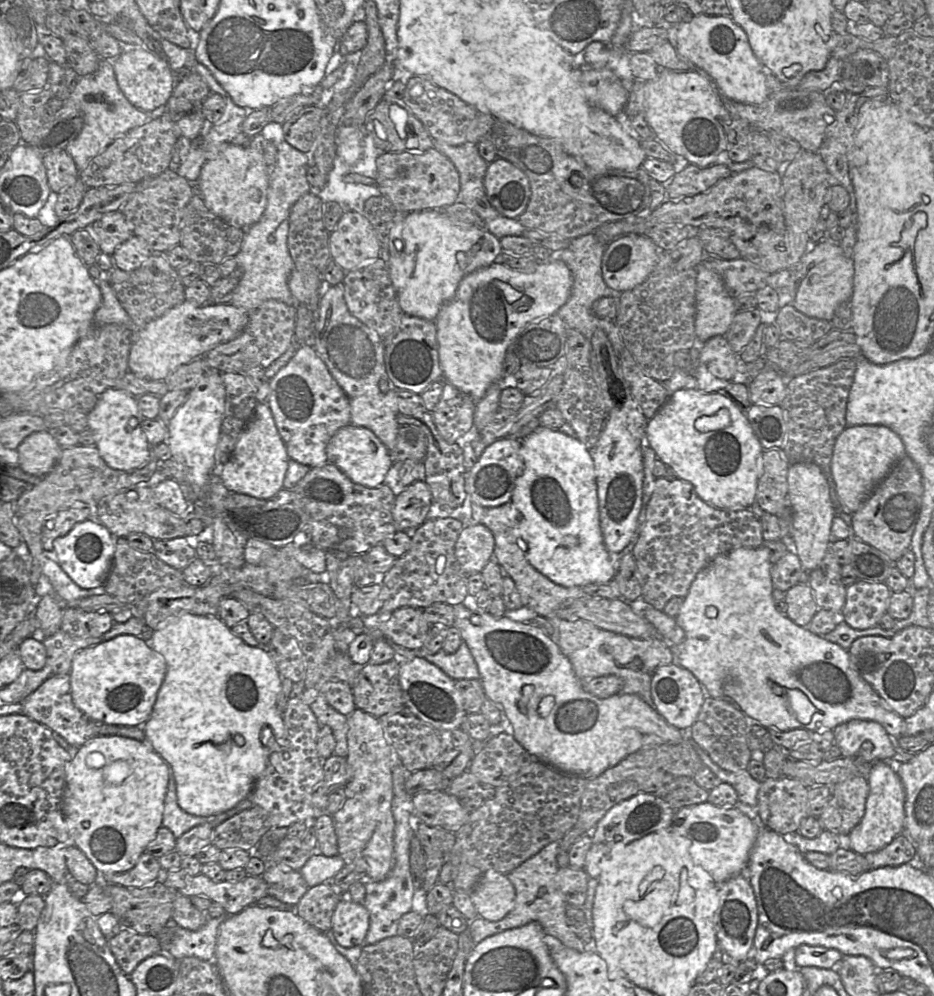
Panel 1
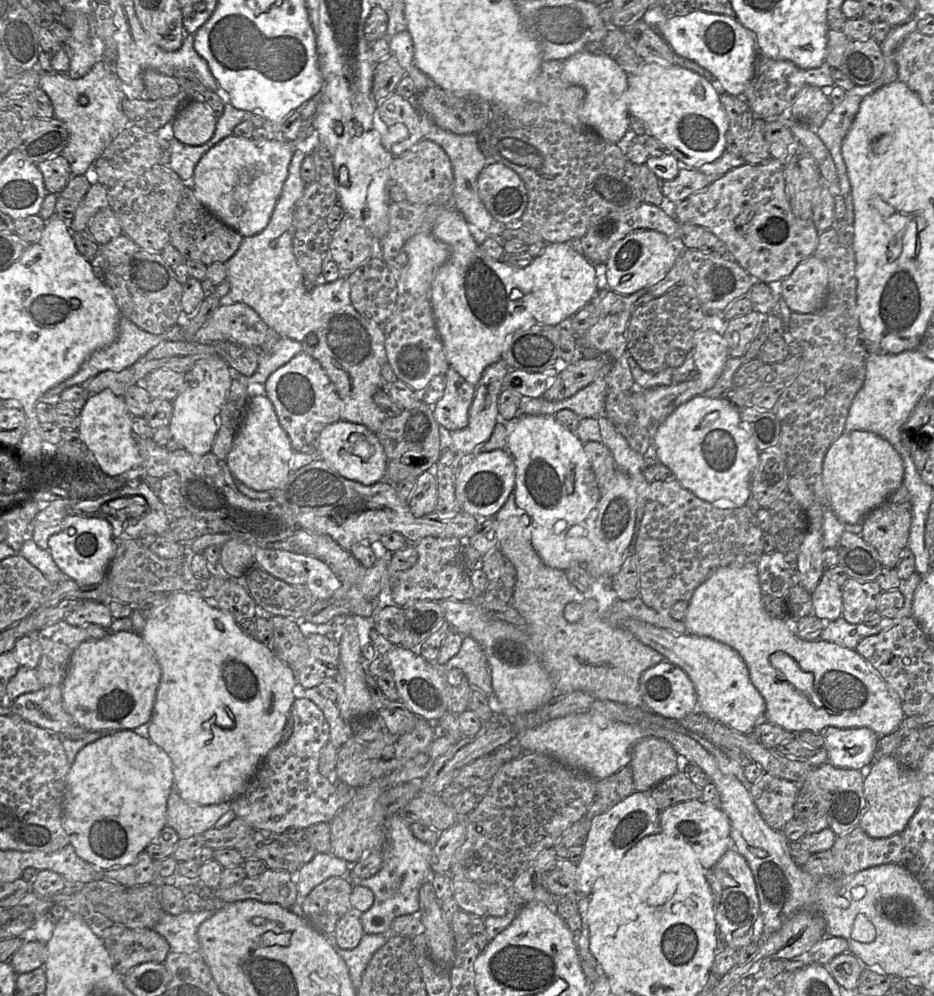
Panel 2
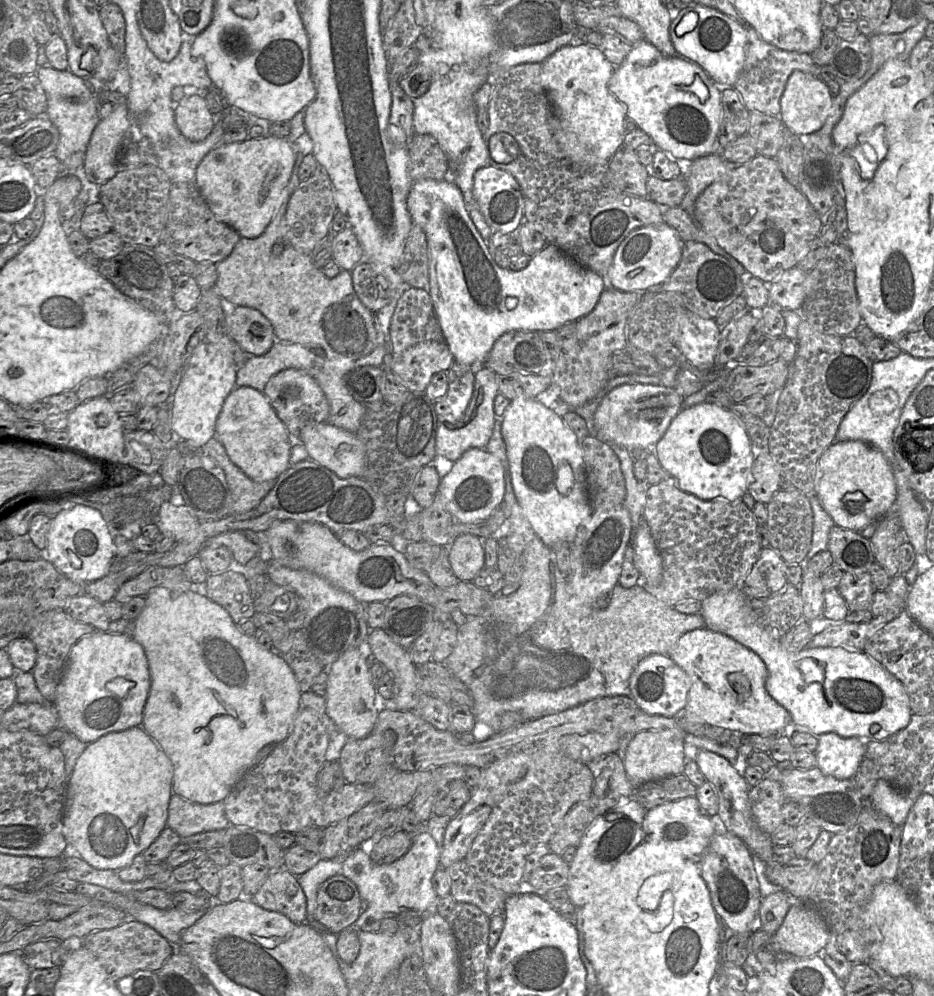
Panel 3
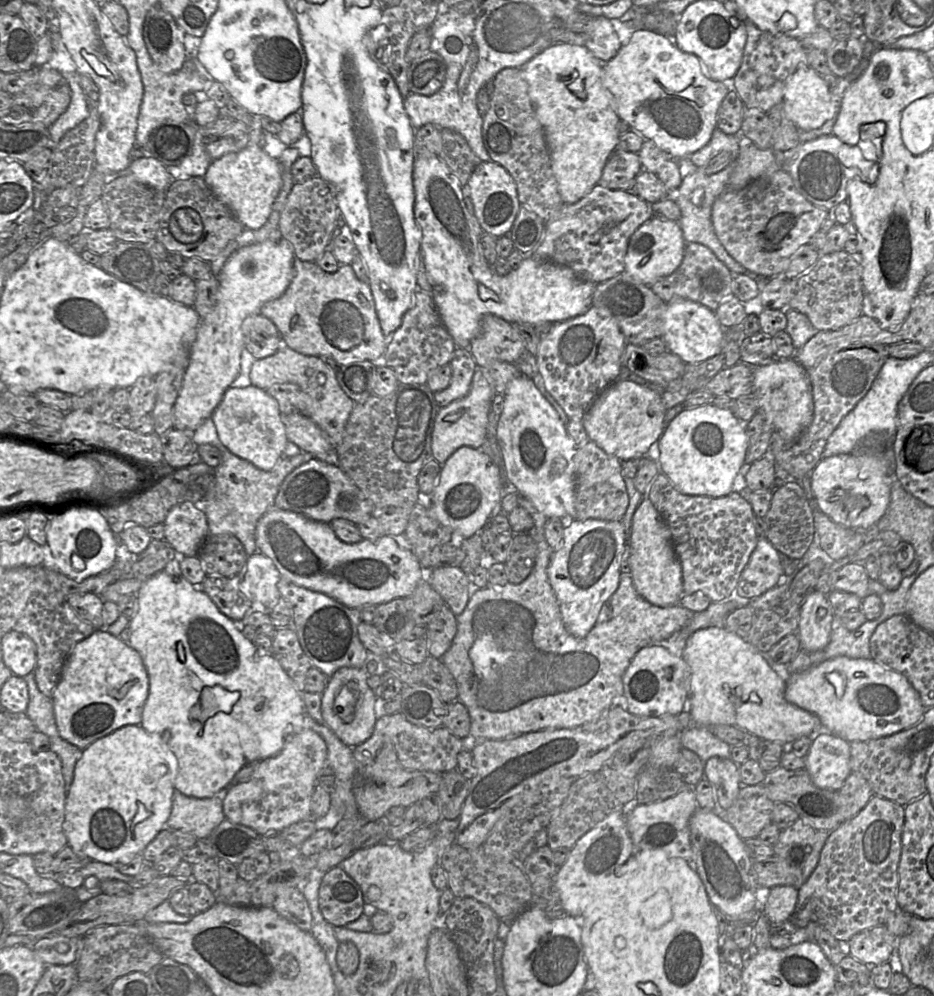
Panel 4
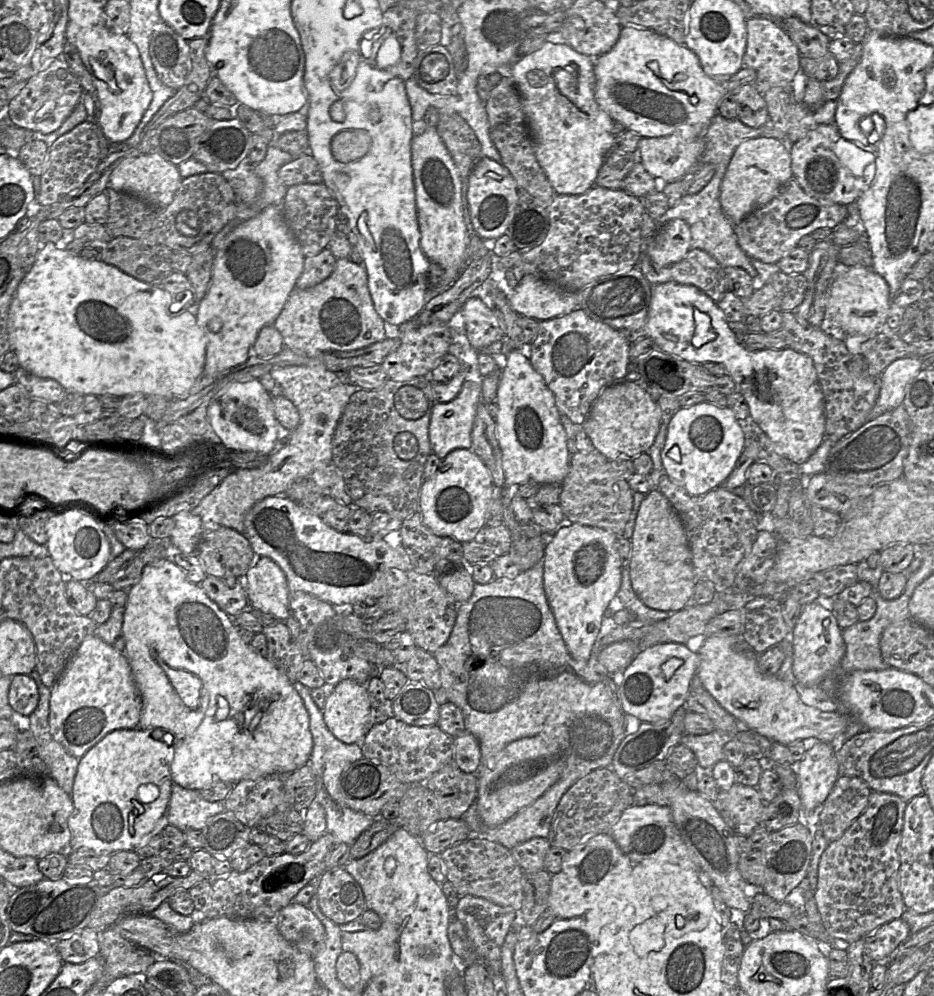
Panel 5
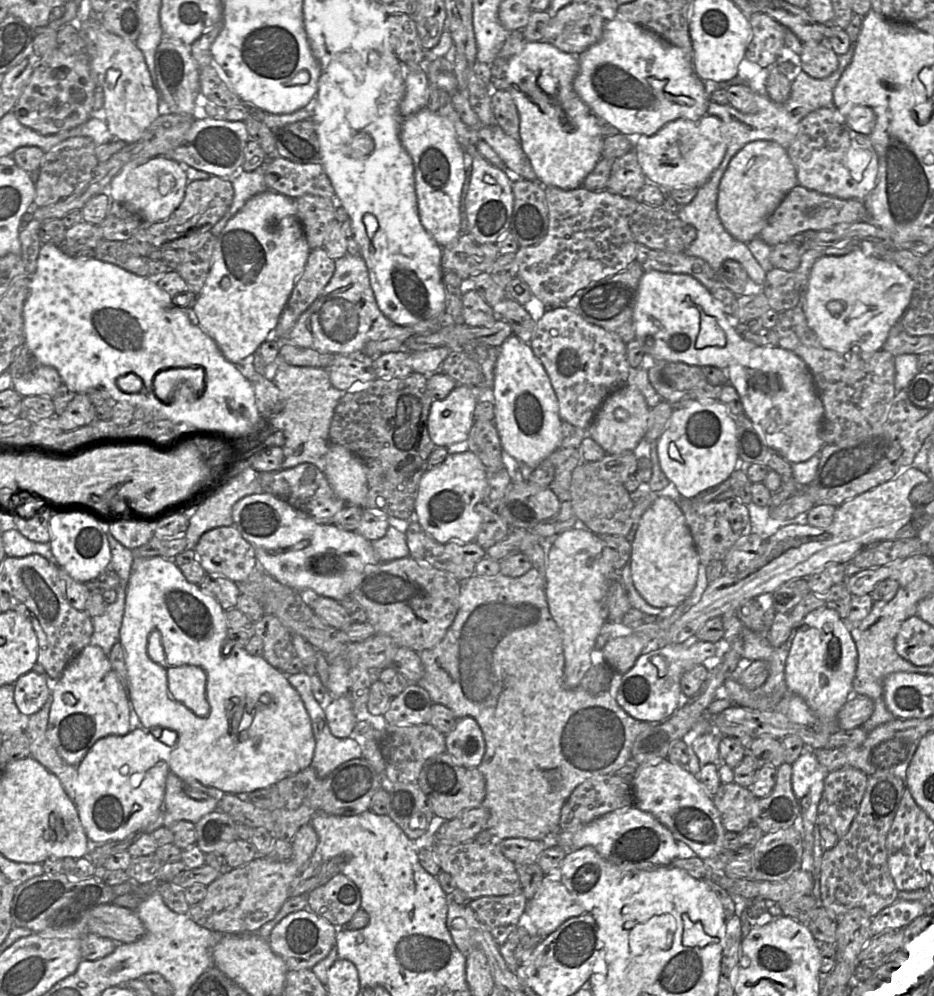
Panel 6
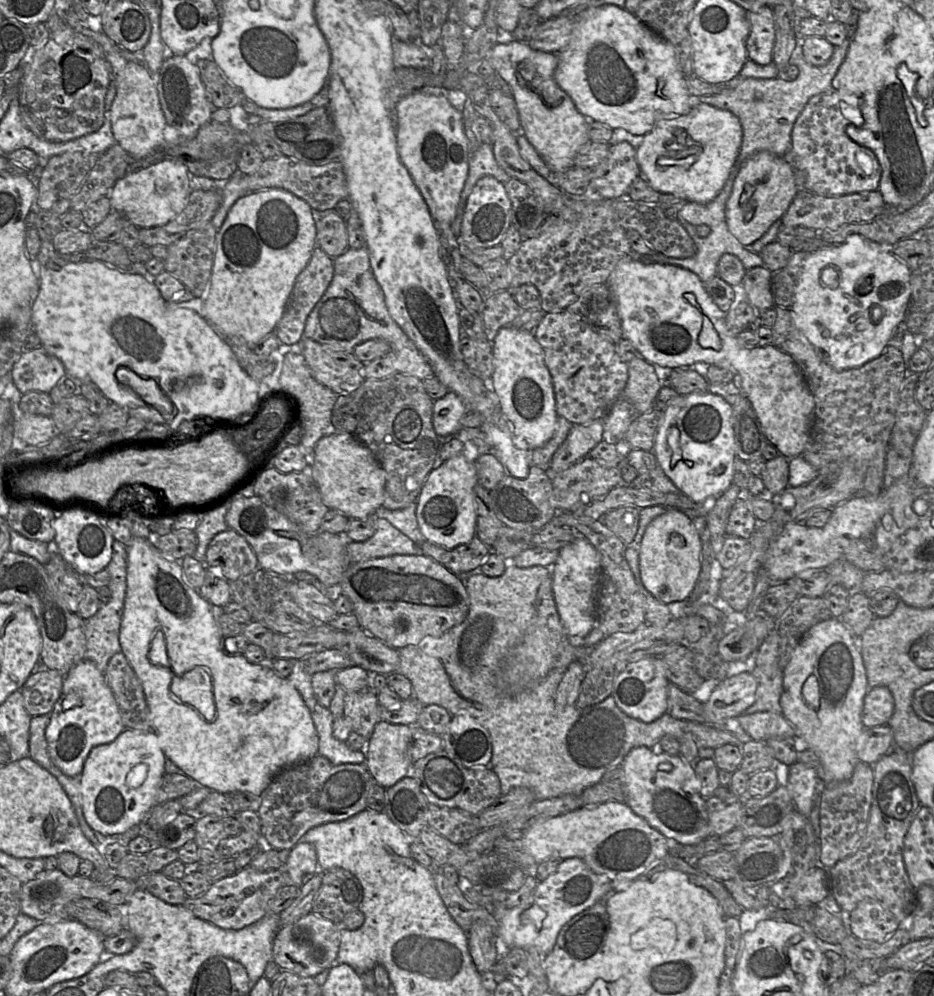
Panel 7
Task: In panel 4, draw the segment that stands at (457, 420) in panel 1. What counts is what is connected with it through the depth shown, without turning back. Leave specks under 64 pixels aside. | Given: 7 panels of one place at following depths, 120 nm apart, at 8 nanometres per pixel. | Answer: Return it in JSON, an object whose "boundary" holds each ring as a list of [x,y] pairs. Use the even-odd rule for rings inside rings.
{"boundary":[[[456,347],[449,364],[452,376],[448,387],[434,393],[435,401],[439,407],[445,407],[468,394],[477,368],[469,348]]]}

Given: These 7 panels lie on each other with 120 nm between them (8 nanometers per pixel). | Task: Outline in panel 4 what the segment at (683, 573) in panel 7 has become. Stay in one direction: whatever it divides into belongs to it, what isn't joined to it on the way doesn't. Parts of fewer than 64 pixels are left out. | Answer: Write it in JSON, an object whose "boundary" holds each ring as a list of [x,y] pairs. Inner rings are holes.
{"boundary":[[[645,496],[633,515],[630,545],[630,574],[639,595],[659,607],[678,604],[684,595],[681,563],[674,551],[669,528]]]}

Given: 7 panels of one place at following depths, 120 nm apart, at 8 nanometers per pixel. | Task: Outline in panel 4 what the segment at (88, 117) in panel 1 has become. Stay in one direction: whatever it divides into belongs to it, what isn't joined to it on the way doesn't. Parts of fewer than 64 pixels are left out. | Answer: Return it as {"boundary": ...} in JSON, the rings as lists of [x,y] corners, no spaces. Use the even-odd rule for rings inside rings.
{"boundary":[[[59,72],[70,86],[71,101],[66,111],[48,128],[52,146],[58,144],[66,132],[76,127],[90,115],[86,95],[78,82],[78,72]]]}

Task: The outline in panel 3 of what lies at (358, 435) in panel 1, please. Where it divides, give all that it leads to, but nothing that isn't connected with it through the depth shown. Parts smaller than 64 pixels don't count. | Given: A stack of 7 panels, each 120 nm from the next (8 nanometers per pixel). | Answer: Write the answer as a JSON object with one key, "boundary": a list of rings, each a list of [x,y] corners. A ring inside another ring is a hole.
{"boundary":[[[329,422],[314,423],[302,428],[299,442],[306,448],[309,459],[334,472],[339,478],[362,477],[367,454],[356,433],[338,428]]]}

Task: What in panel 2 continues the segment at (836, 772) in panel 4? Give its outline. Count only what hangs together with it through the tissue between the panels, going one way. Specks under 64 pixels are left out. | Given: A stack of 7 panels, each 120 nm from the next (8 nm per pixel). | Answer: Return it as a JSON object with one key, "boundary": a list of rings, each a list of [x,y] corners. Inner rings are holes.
{"boundary":[[[828,727],[823,731],[823,736],[823,747],[831,765],[864,773],[873,763],[879,736],[871,729]]]}

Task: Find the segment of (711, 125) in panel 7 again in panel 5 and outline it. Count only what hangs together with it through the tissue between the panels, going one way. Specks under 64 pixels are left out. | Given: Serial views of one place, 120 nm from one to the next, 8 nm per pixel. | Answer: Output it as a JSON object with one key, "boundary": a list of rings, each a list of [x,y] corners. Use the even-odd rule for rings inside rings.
{"boundary":[[[678,135],[641,137],[637,157],[645,170],[660,183],[681,180],[700,162],[704,138],[685,141]]]}

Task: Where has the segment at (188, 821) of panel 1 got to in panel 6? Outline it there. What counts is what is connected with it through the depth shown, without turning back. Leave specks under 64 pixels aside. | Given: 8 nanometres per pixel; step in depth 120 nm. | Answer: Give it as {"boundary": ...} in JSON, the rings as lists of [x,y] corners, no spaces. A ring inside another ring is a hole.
{"boundary":[[[169,771],[166,777],[165,793],[163,801],[163,811],[169,821],[187,820],[197,823],[204,815],[216,810],[218,798],[205,800],[195,800],[189,797],[184,791],[184,782],[172,771]]]}

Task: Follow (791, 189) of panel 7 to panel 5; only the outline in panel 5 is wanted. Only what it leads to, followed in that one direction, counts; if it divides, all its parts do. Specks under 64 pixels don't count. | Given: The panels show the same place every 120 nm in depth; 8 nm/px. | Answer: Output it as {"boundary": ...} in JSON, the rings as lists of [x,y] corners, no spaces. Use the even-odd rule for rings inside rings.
{"boundary":[[[759,137],[745,140],[736,148],[724,174],[720,187],[721,208],[731,223],[736,225],[752,211],[775,198],[783,185],[791,178],[793,178],[791,155],[785,143],[774,137]]]}

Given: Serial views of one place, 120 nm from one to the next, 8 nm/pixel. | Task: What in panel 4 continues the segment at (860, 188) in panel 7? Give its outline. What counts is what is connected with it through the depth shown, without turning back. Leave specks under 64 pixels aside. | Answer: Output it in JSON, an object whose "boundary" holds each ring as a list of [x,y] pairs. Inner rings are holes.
{"boundary":[[[878,121],[860,126],[860,140],[856,145],[842,142],[833,134],[801,143],[787,167],[797,190],[815,206],[831,210],[839,203],[847,201],[849,180],[860,179],[868,184],[874,183],[879,175],[885,131],[886,123]]]}

